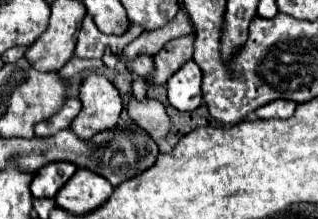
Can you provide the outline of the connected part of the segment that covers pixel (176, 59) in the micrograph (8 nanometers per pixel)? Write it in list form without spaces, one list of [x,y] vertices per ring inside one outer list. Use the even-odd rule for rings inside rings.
[[[195,33],[171,39],[163,49],[153,57],[155,59],[155,71],[151,75],[151,85],[165,85],[169,77],[179,71],[189,59],[193,59],[193,49],[195,49]]]

